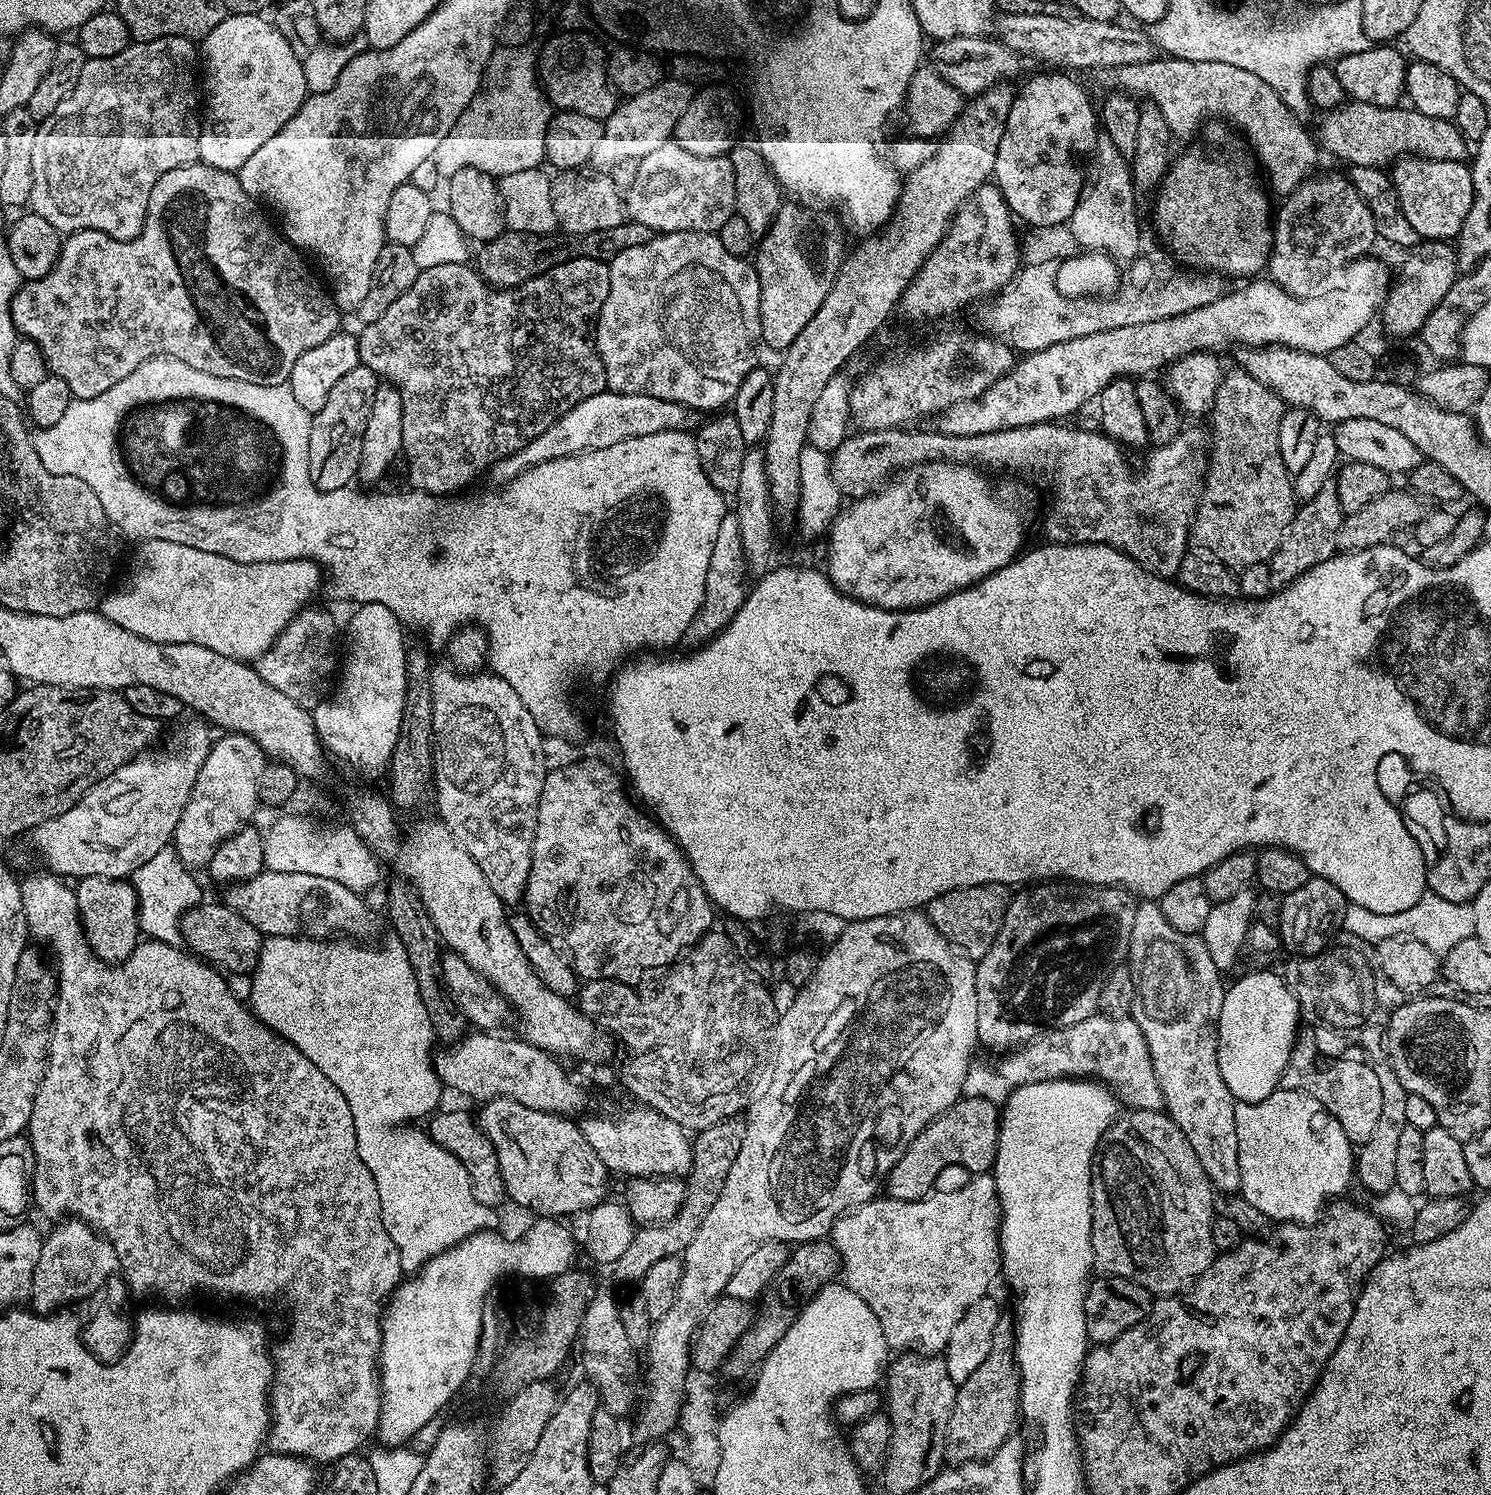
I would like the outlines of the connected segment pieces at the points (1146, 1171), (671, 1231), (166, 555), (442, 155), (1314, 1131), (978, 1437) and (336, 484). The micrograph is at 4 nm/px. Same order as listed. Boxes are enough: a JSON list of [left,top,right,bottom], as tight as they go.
[[1092,1110,1218,1298],[610,1116,746,1285],[102,540,322,662],[430,46,554,178],[1236,1088,1354,1224],[946,1315,1020,1466],[308,366,377,492]]

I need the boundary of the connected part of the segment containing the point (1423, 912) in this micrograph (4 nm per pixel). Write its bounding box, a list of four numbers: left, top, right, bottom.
[1343,894,1474,954]

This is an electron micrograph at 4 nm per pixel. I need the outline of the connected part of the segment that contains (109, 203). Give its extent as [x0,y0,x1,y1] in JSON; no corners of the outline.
[30,36,201,240]

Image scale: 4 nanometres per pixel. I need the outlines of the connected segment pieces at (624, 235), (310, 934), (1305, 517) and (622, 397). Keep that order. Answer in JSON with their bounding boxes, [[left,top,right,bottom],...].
[[474,220,655,288],[223,871,376,940],[1270,487,1345,585],[490,391,697,482]]

